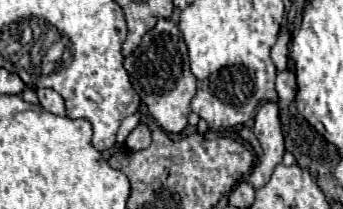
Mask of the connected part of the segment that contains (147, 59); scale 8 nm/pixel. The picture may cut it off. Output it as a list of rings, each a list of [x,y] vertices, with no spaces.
[[[160,19],[156,23],[154,29],[150,29],[142,43],[136,47],[134,53],[130,53],[128,57],[124,57],[124,69],[128,71],[130,83],[134,87],[134,91],[140,95],[140,99],[146,103],[148,113],[158,121],[158,125],[166,131],[166,133],[180,133],[186,127],[186,119],[190,115],[190,101],[196,93],[196,77],[190,73],[190,63],[188,63],[188,51],[186,51],[186,43],[182,39],[180,29],[176,27],[176,23],[172,23],[170,19]]]

